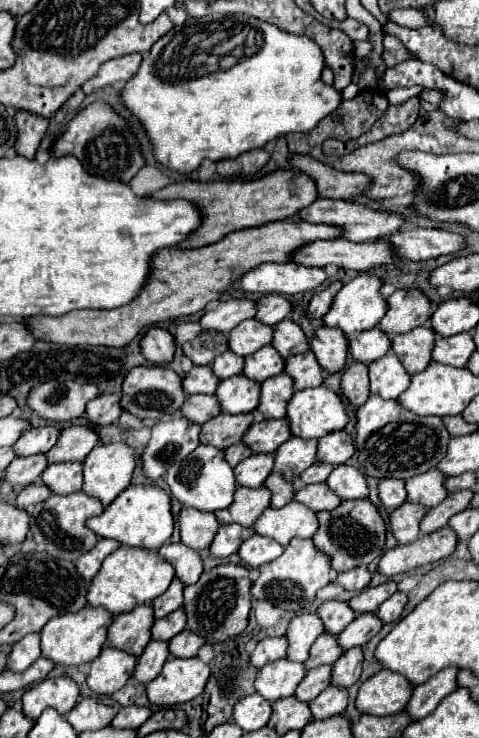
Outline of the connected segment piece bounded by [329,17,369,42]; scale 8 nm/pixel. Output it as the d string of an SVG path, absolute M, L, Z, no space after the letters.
M350 17L341 22L331 19L329 21L329 25L331 27L340 28L343 30L343 32L345 32L353 42L365 41L369 36L368 27L365 24Z

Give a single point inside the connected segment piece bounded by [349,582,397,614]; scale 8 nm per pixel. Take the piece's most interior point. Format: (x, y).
(367, 601)

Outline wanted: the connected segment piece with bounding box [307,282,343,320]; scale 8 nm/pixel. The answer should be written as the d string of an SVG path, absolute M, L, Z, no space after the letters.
M333 282L329 288L317 292L317 294L311 298L311 302L309 302L307 318L313 320L313 318L321 318L323 314L327 314L329 306L331 306L331 300L333 300L333 296L337 294L337 290L339 290L341 286L343 286L341 282Z

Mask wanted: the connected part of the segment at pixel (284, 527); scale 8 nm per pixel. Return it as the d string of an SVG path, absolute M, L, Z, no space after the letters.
M289 502L287 506L275 510L267 508L253 524L255 534L277 540L287 546L291 538L311 538L317 530L317 518L313 510L307 510L299 502Z

